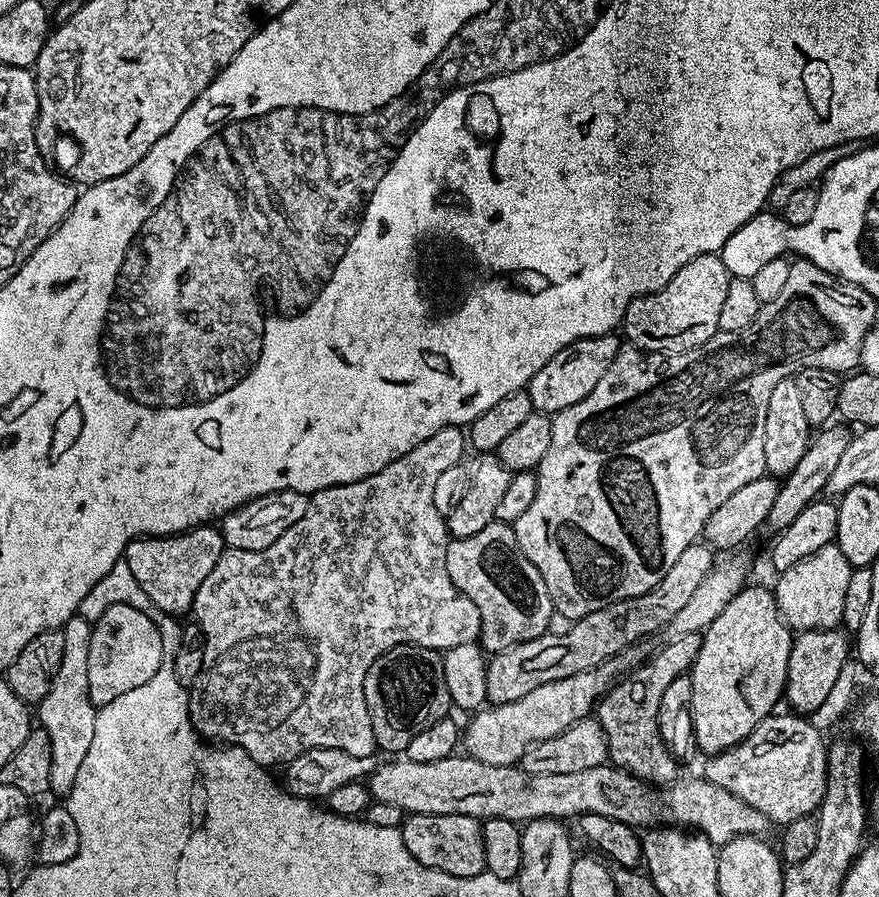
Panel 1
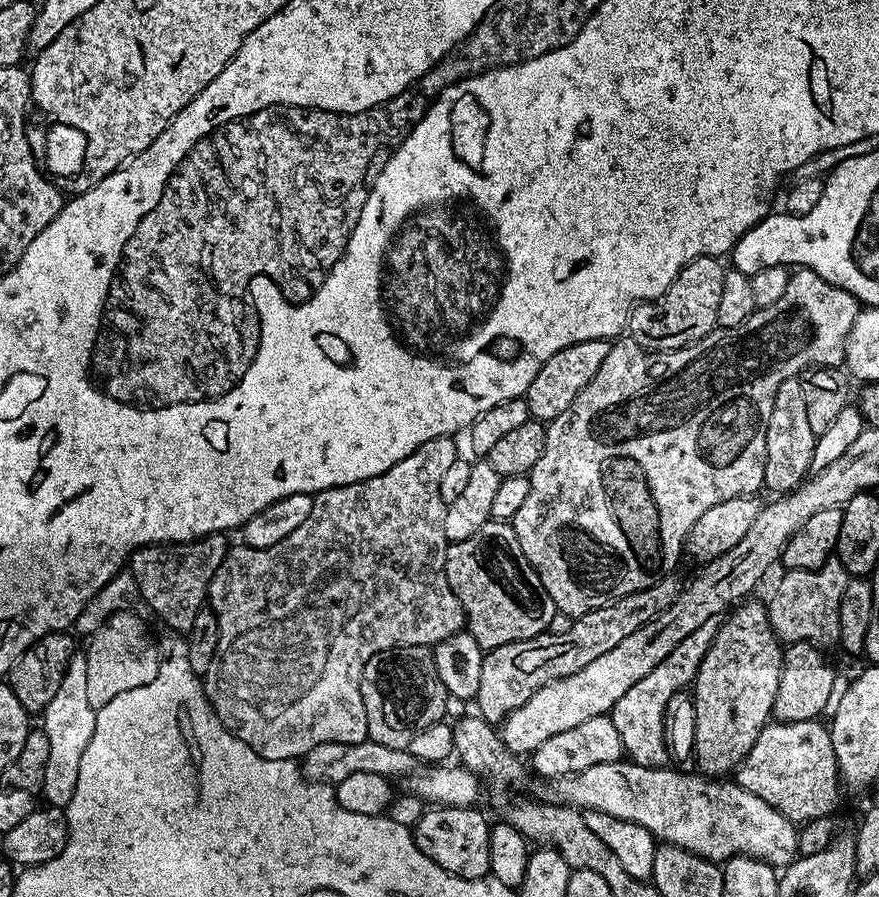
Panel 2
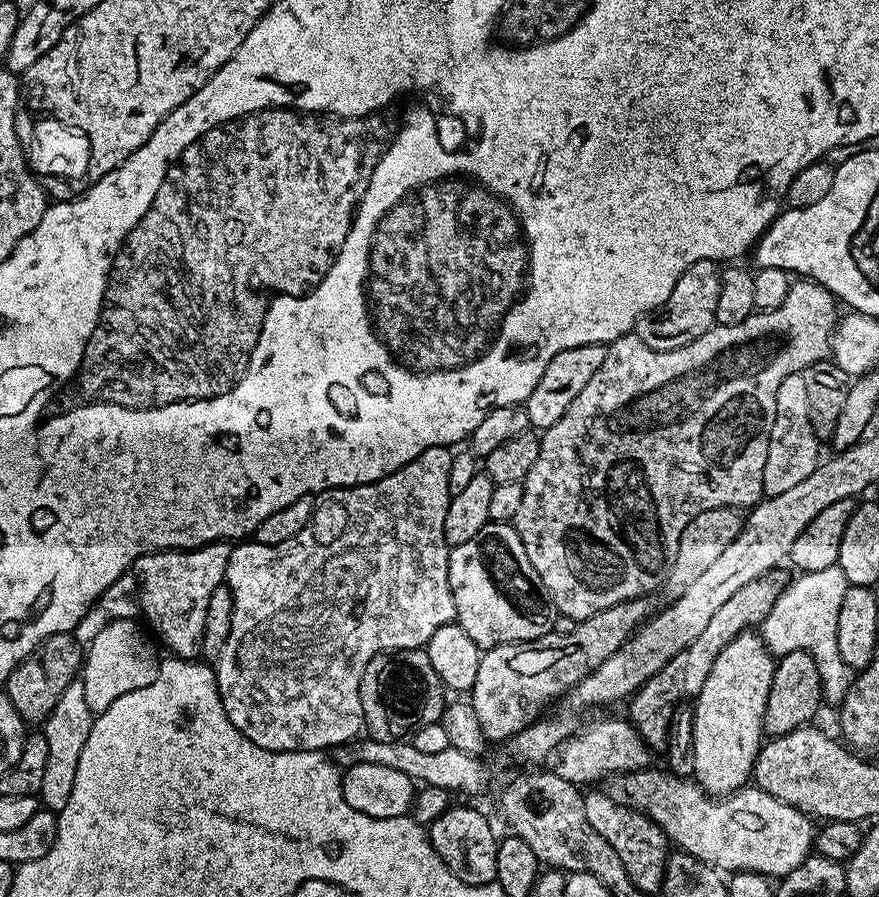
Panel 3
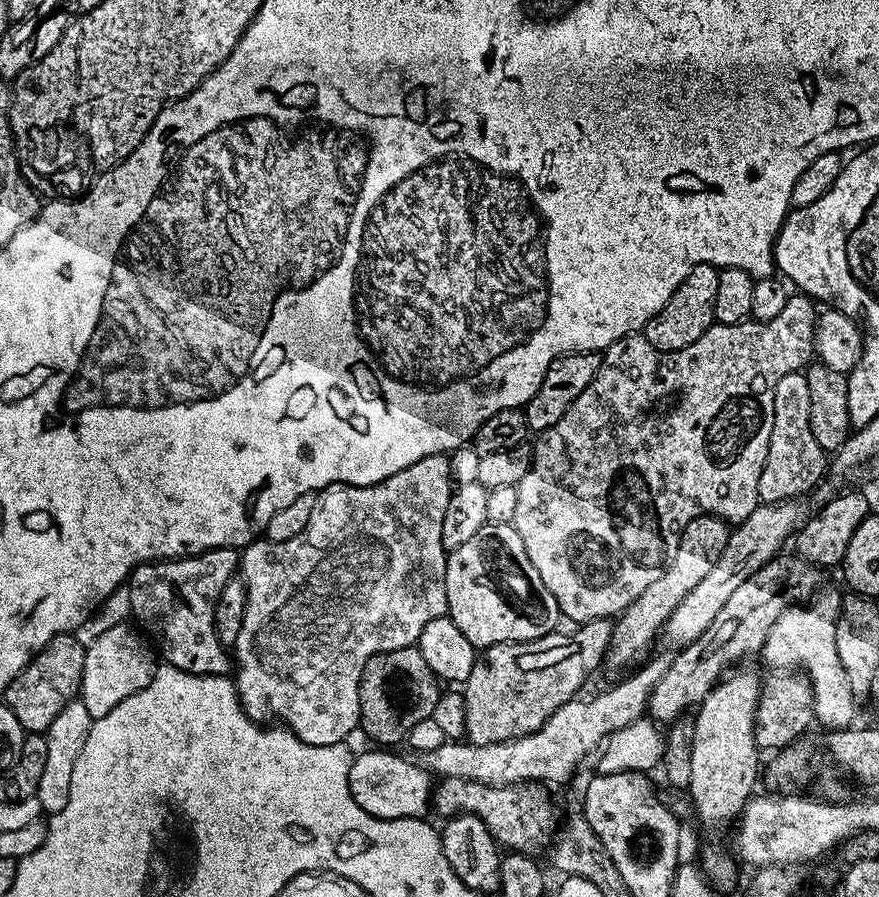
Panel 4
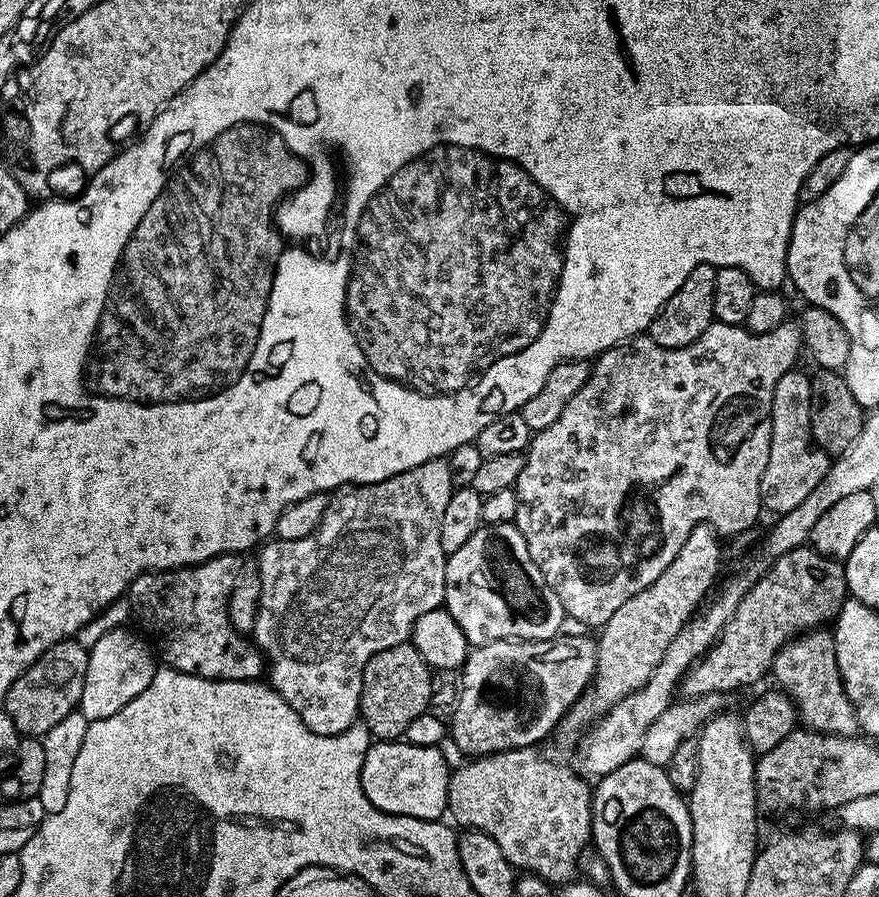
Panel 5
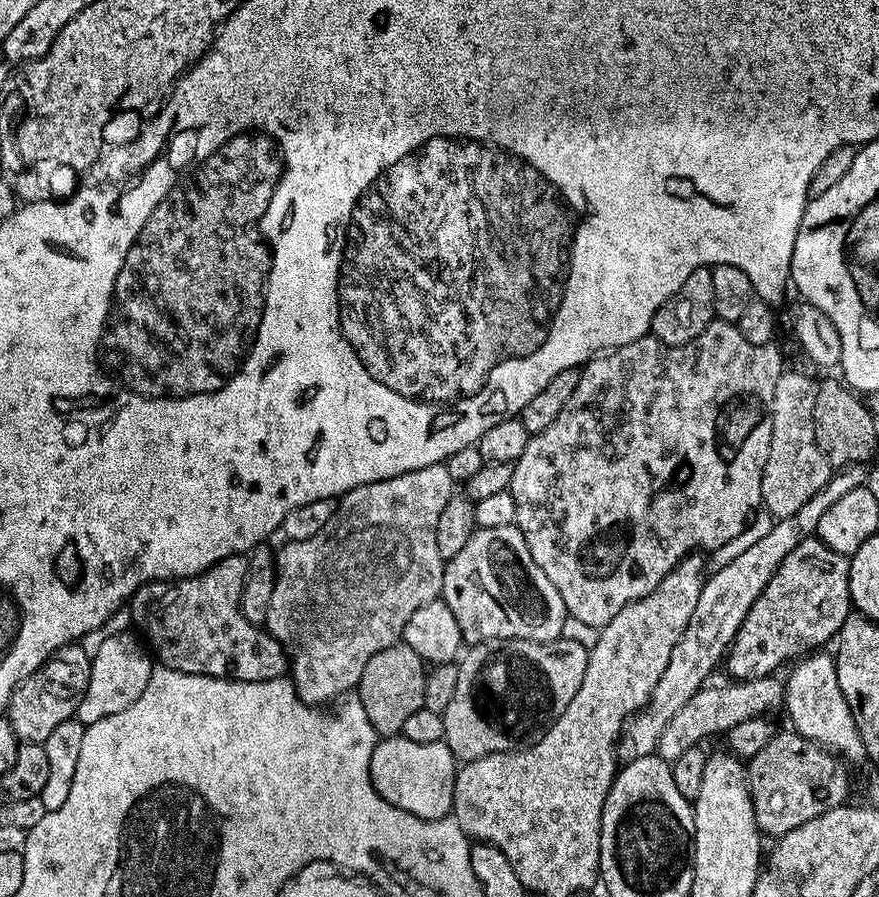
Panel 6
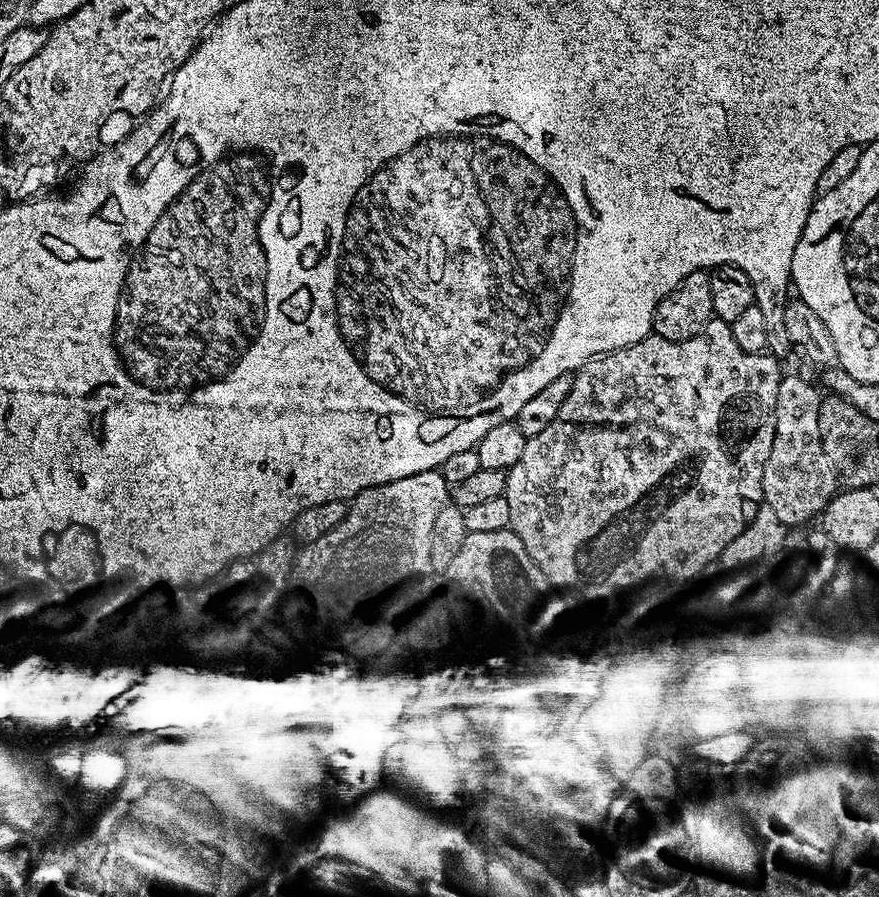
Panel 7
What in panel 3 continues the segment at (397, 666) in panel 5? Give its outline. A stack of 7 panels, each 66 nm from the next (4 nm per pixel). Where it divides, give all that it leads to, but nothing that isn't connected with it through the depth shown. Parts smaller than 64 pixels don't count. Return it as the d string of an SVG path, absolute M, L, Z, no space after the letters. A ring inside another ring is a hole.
M402 648L385 652L366 666L360 683L362 714L367 735L374 740L403 741L422 726L437 723L446 707L446 689L424 648Z

